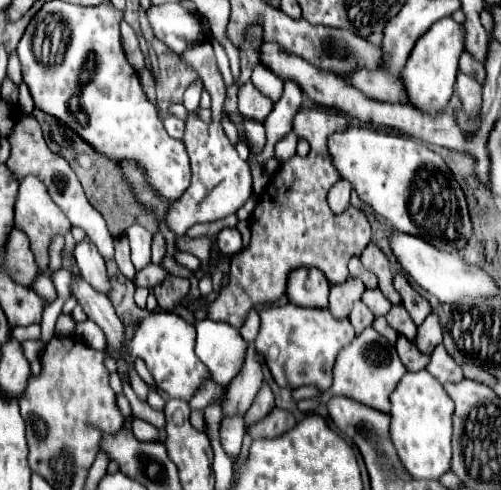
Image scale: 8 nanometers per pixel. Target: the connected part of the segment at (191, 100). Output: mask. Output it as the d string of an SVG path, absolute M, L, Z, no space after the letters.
M197 79L195 83L191 83L191 85L187 87L183 105L187 107L189 113L193 113L193 111L199 107L199 97L201 97L201 93L203 93L203 83L201 83L201 79Z

